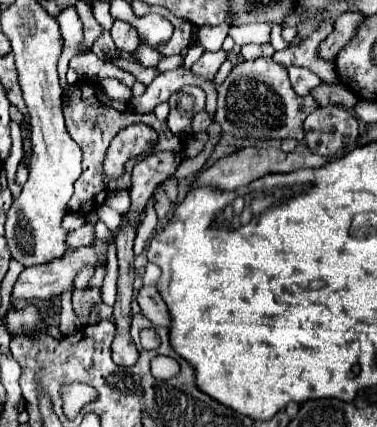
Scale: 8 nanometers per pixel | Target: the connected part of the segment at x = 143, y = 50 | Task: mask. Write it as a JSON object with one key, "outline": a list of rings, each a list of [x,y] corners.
{"outline":[[[140,44],[132,55],[140,64],[146,67],[156,66],[159,60],[163,58],[162,54],[144,44]]]}

